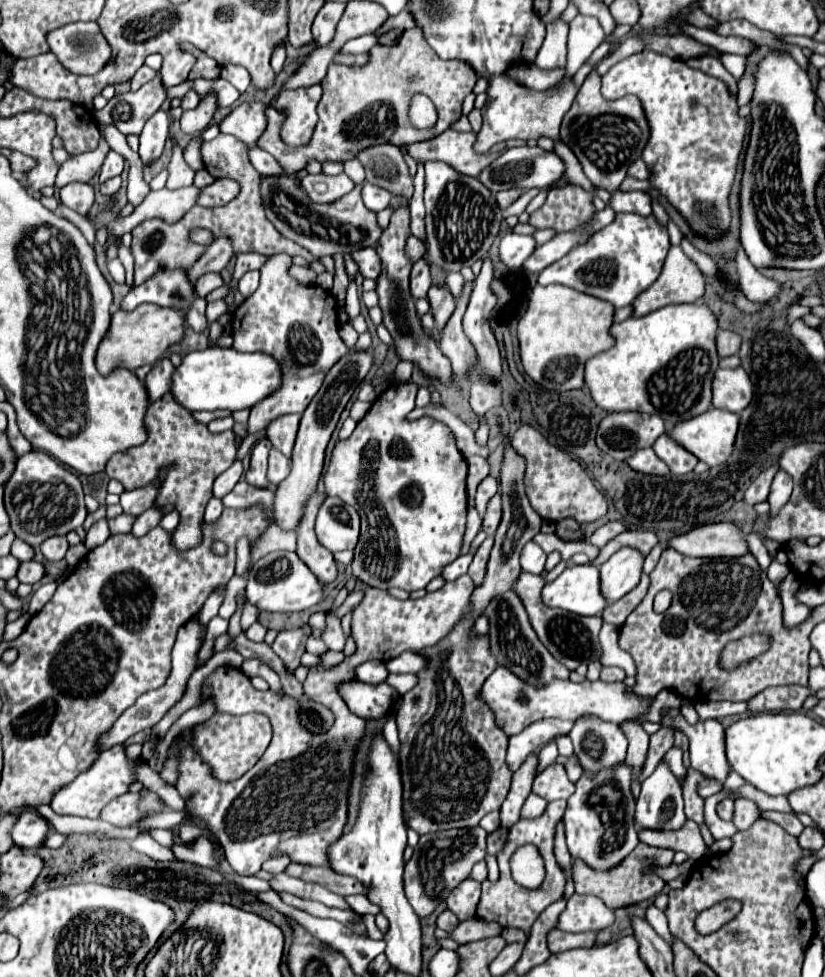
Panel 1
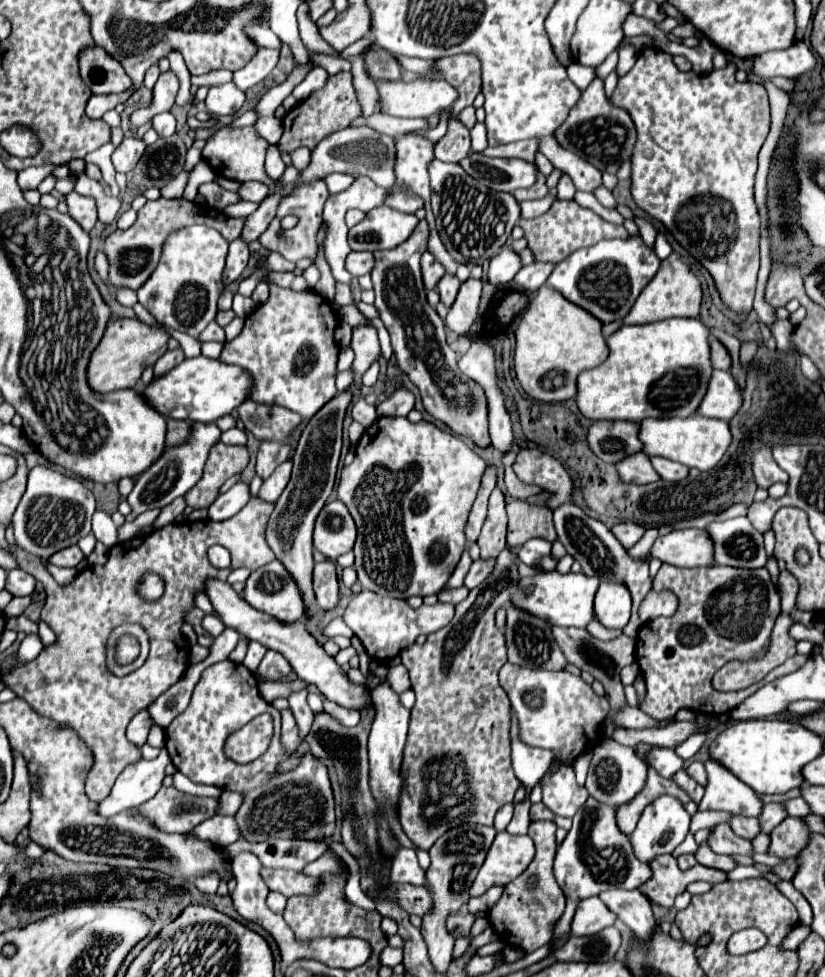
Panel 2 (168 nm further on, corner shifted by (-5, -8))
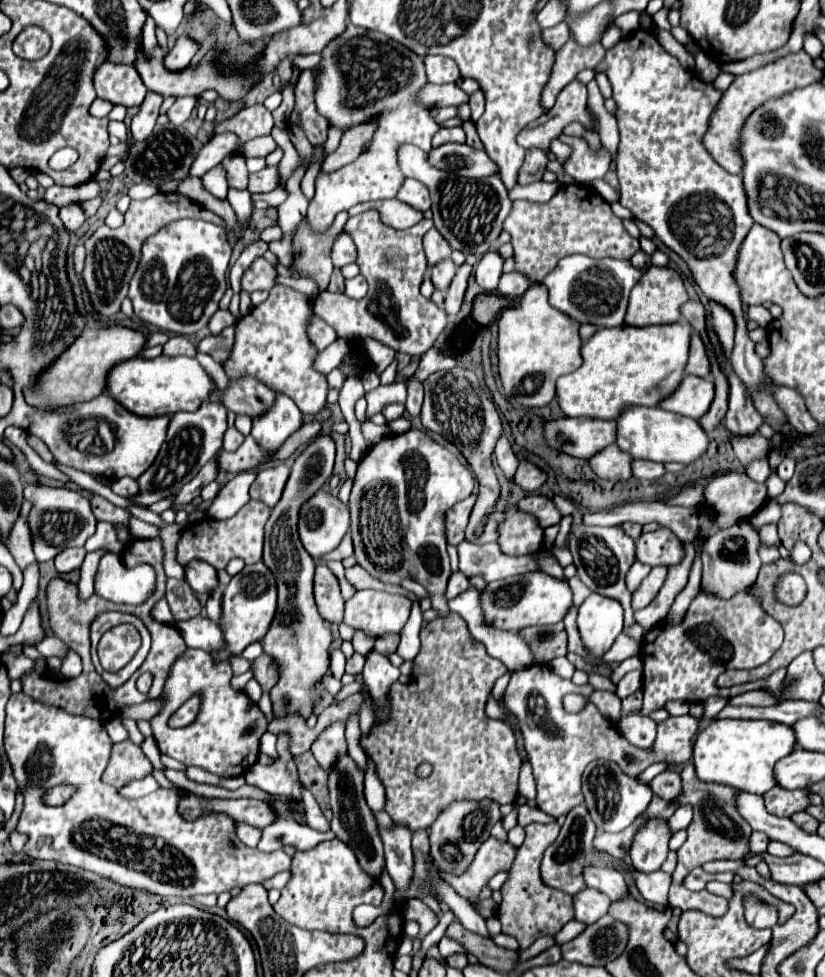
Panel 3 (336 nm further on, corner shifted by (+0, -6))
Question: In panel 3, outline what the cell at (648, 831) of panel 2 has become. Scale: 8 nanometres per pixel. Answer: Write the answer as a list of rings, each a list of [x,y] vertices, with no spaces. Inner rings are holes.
[[[652,819],[648,821],[634,837],[630,859],[636,871],[652,873],[658,871],[668,855],[668,839],[670,831],[666,821]]]

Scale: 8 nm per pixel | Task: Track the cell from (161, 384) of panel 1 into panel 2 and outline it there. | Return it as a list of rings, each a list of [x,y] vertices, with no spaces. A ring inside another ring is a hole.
[[[177,349],[177,351],[167,351],[157,363],[155,363],[155,367],[153,367],[153,373],[155,373],[155,377],[163,377],[163,373],[167,373],[167,371],[171,371],[177,363],[181,363],[185,357],[183,357],[183,351],[181,349]]]

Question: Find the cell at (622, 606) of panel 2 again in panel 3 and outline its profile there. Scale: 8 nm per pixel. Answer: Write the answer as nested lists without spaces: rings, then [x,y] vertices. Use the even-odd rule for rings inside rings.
[[[592,593],[578,607],[578,631],[584,649],[594,657],[604,657],[616,637],[622,633],[624,609],[614,599]]]

